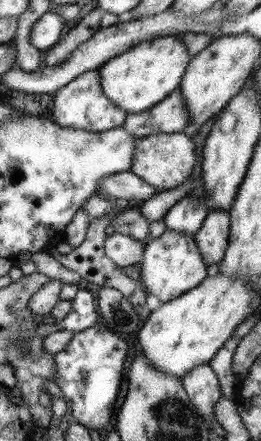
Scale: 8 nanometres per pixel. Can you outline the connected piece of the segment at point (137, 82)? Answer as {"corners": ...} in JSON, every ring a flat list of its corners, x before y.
{"corners":[[174,37,141,42,130,50,109,58,99,66,99,85,103,95,126,115,137,114,155,107,158,102,178,88,182,74,190,61,182,40]]}

